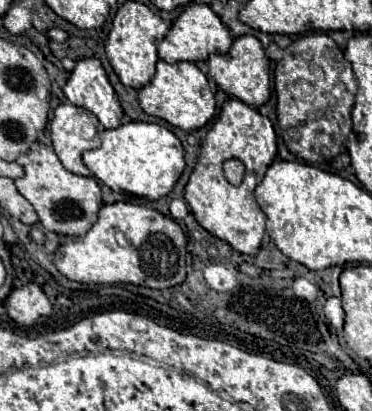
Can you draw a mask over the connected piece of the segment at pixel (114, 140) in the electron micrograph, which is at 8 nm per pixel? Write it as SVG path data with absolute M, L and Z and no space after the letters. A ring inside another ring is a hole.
M128 122L128 124L122 124L118 128L106 130L102 134L102 146L84 154L84 164L100 182L104 182L114 192L124 190L124 192L140 196L140 198L158 200L174 188L176 180L182 174L182 170L184 170L184 148L182 148L182 142L176 138L176 134L170 132L166 126L150 124L150 122Z

